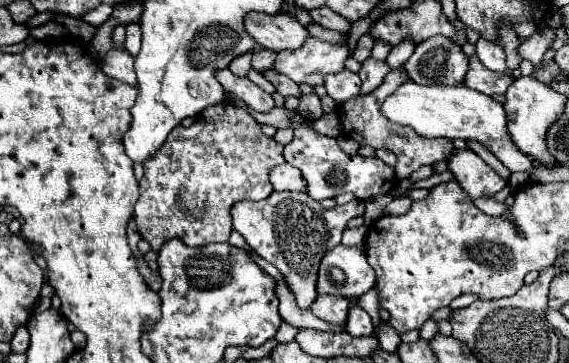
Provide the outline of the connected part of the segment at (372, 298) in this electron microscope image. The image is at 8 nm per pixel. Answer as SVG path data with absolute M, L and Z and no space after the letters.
M370 290L358 298L357 305L363 308L366 312L370 312L372 316L372 322L374 322L374 336L376 336L376 326L380 324L380 316L378 316L378 310L380 310L380 302L378 302L378 292L376 290Z

